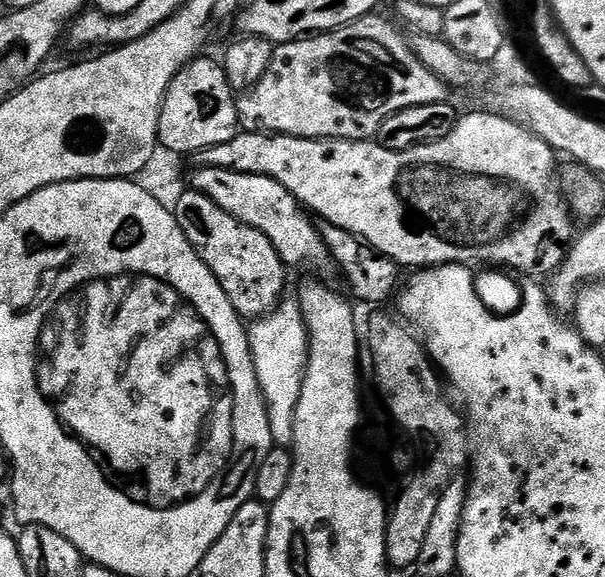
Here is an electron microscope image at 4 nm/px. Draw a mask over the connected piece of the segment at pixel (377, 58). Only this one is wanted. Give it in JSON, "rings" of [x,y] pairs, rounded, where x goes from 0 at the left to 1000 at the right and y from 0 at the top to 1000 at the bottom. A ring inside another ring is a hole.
{"rings":[[[625,28],[598,29],[593,36],[570,43],[567,50],[547,50],[542,57],[507,61],[491,71],[461,76],[448,90],[446,111],[441,113],[440,125],[426,135],[417,158],[392,170],[395,218],[410,231],[468,231],[478,237],[522,237],[527,241],[554,237],[555,241],[575,241],[577,244],[610,244],[623,239],[625,222],[648,199],[689,182],[721,182],[736,177],[739,173],[737,156],[740,156],[736,140],[731,140],[714,121],[709,121],[701,109],[691,106],[688,95],[676,87],[673,73],[664,64],[658,66],[656,54],[635,31]]]}

